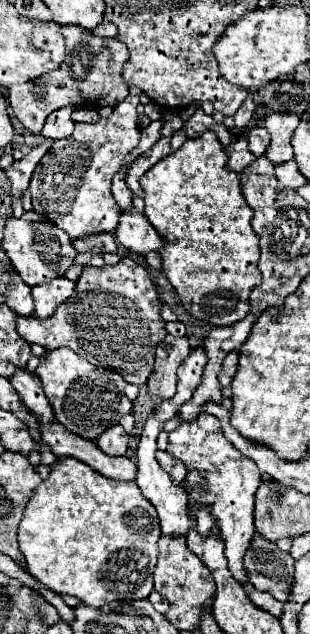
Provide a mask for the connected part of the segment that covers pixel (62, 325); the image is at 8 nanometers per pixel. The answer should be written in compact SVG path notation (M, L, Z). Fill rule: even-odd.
M121 257L115 265L85 267L69 301L59 305L47 319L35 315L17 317L17 333L25 341L39 343L45 349L69 347L97 367L145 373L139 383L135 383L141 385L141 381L147 381L151 375L155 347L167 335L165 321L161 319L161 305L149 271L131 257Z

